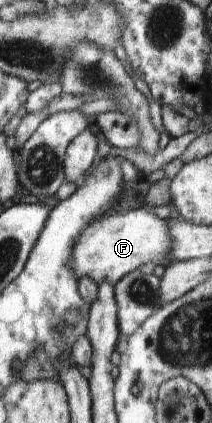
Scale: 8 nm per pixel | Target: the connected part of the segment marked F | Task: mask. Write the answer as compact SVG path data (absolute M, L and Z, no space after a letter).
M137 205L128 212L115 211L113 215L103 214L100 219L94 219L74 243L70 266L77 281L87 276L98 286L103 282L115 285L148 261L167 267L171 263L168 261L171 246L166 221Z

